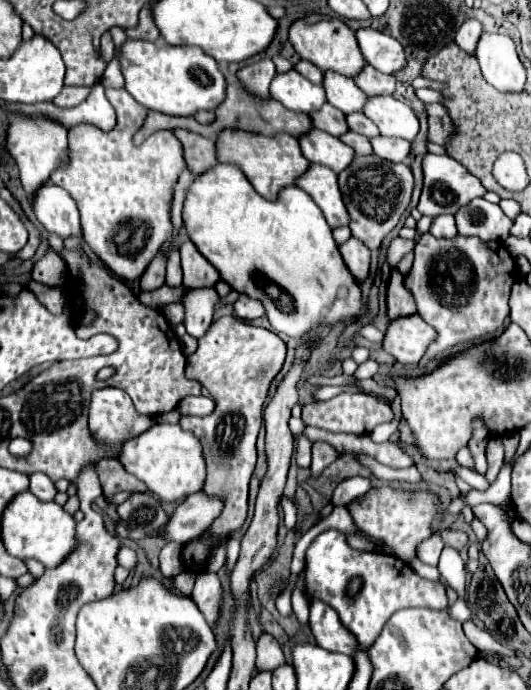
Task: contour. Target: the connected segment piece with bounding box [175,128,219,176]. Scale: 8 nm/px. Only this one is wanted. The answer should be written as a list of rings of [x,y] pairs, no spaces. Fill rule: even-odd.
[[[177,128],[175,136],[183,142],[185,162],[193,170],[195,176],[205,174],[207,170],[211,170],[213,166],[219,164],[219,160],[215,160],[215,142],[213,140],[193,134],[185,128]]]

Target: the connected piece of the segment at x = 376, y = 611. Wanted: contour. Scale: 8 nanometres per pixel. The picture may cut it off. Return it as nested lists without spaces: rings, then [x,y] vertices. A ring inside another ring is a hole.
[[[325,530],[321,532],[307,548],[305,552],[305,594],[309,600],[321,600],[325,604],[329,604],[341,618],[341,622],[357,636],[357,642],[361,648],[369,648],[377,636],[381,634],[381,628],[385,626],[385,622],[401,608],[428,608],[431,610],[445,610],[447,608],[447,596],[445,596],[445,586],[441,582],[431,582],[425,580],[421,576],[417,576],[411,566],[407,566],[403,560],[391,556],[391,554],[369,554],[363,550],[355,550],[349,546],[345,534],[337,532],[337,530]],[[353,576],[361,576],[363,578],[363,590],[359,592],[359,596],[355,600],[349,600],[345,594],[347,582]]]

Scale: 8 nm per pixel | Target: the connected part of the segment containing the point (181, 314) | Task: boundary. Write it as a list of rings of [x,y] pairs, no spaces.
[[[183,302],[167,304],[167,306],[163,306],[163,314],[165,314],[165,318],[169,320],[171,326],[177,326],[177,324],[181,324],[183,318],[185,318],[185,306],[183,306]]]

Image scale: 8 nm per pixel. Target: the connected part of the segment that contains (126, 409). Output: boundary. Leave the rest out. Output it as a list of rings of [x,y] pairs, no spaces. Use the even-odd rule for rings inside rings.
[[[119,388],[95,390],[89,404],[89,428],[95,438],[105,444],[135,438],[155,420],[151,416],[139,416],[131,398]]]

